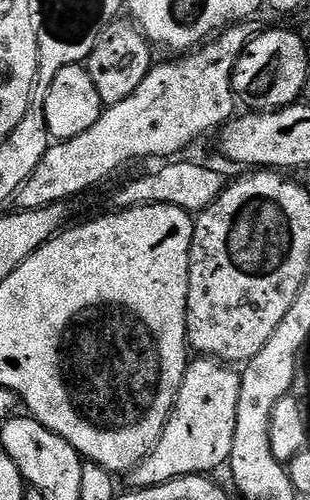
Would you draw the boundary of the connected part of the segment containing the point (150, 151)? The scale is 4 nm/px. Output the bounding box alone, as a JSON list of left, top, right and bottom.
[16,20,259,211]

